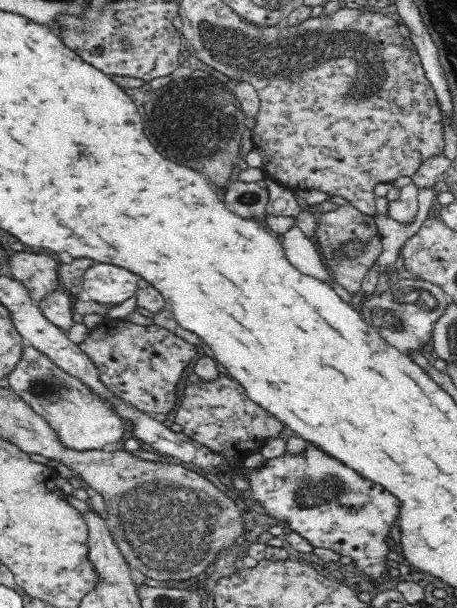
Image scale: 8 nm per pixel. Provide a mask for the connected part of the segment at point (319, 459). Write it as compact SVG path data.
M307 444L305 454L294 456L286 452L281 457L267 460L261 471L249 472L247 483L235 475L234 479L239 494L256 498L263 511L282 522L287 531L299 532L318 548L330 548L340 555L352 557L352 562L358 569L375 578L387 572L388 567L385 566L384 560L387 558L386 554L393 549L389 527L395 524L398 504L394 502L394 498L390 498L390 494L384 494L382 486L370 486L370 482L358 478L354 470L334 462L320 450L314 450L314 446L310 444Z

